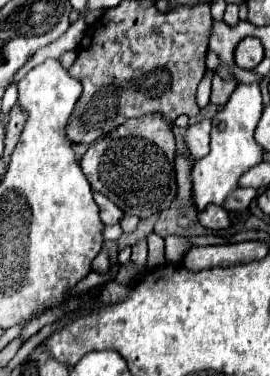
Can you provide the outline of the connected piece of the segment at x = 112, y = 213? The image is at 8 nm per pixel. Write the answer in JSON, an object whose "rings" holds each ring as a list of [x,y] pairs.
{"rings":[[[93,193],[93,199],[95,199],[95,203],[99,205],[101,221],[103,221],[105,225],[113,225],[113,223],[119,223],[119,221],[121,221],[123,211],[121,211],[113,201],[109,201],[103,193]]]}

